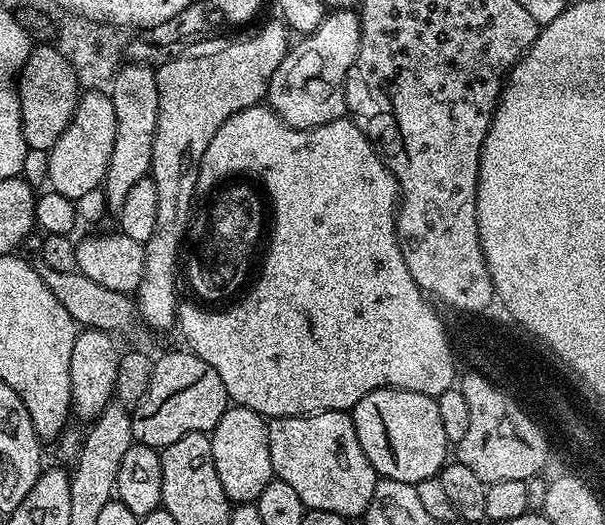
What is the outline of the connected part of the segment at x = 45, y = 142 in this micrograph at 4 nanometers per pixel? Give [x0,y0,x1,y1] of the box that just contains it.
[17,42,81,154]

